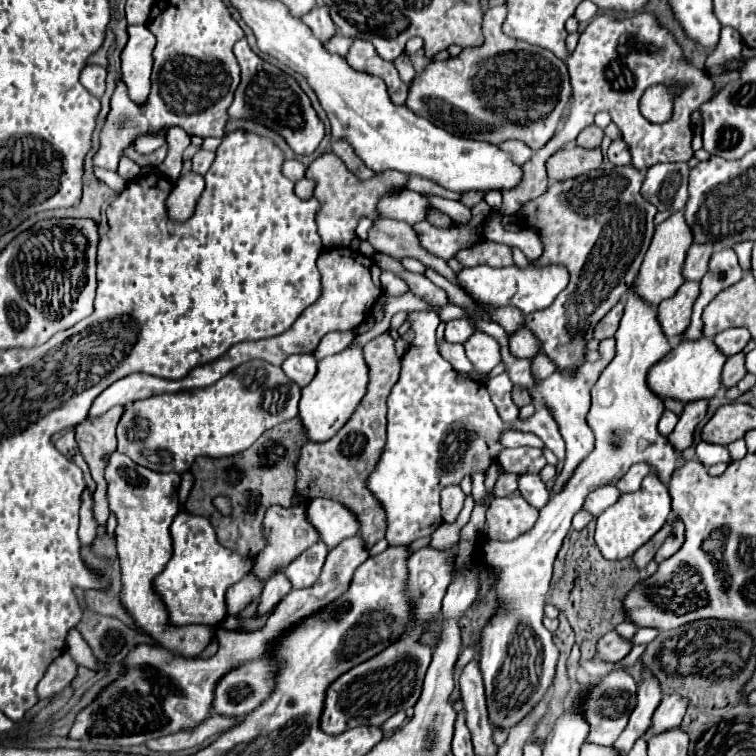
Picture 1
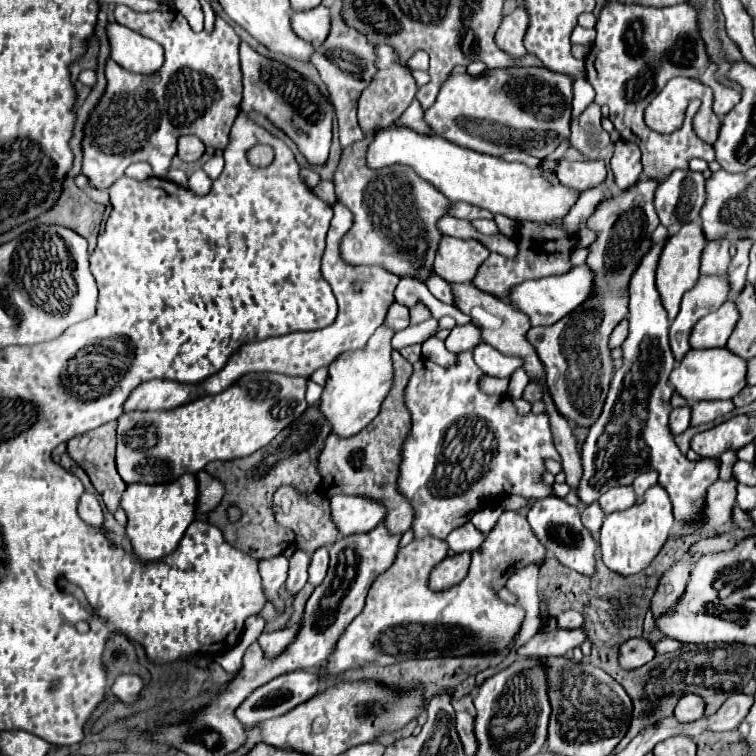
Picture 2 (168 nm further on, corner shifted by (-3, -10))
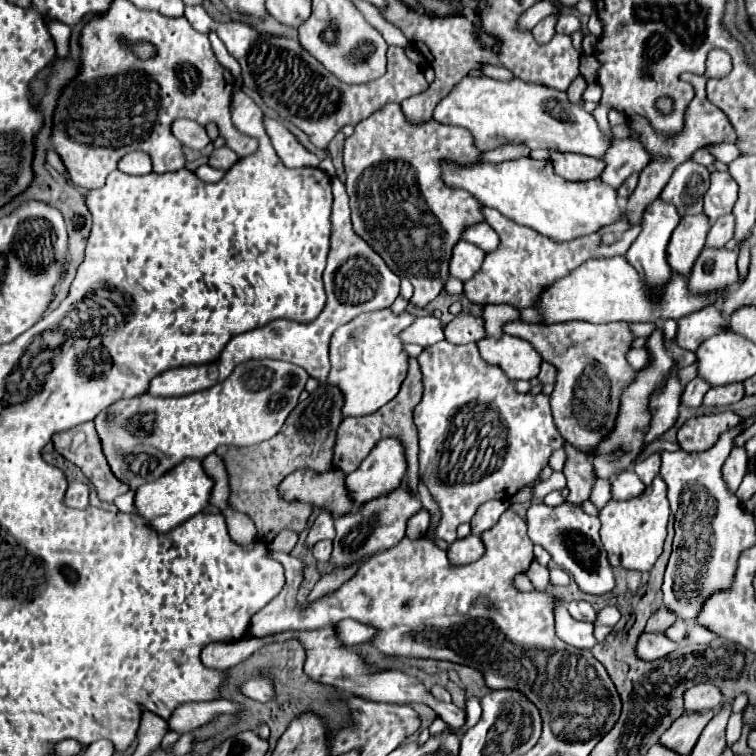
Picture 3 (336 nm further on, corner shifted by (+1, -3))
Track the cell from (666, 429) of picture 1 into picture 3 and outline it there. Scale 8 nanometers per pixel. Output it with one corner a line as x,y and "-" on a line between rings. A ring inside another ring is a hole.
695,377
687,387
685,387
685,393
683,393
683,405
689,405
689,407
699,407
705,393
711,389
711,385
707,381
701,381
701,377

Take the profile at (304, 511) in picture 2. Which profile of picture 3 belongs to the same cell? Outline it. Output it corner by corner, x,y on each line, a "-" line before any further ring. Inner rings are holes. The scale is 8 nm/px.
299,469
285,477
285,481
281,483
281,495
287,501
309,501
315,507
343,515
355,505
353,497
349,497
349,491
345,489
345,477
347,475
337,469
329,469
325,473

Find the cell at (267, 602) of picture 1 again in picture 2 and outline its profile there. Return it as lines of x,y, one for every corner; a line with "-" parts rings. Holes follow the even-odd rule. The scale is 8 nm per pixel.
295,552
291,556
291,560
289,560
289,572
287,572
287,582
285,582
289,594
295,594
295,592
299,592
305,586
309,560
311,560
311,556
305,554
305,552

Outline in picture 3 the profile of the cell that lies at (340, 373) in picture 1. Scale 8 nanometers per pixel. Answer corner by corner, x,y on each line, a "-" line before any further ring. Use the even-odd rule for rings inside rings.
389,307
381,311
361,313
353,317
347,325
337,329
331,337
331,371
327,381
337,385
343,391
345,417
363,417
371,415
389,403
397,393
407,375
409,355
403,349
399,333
415,321
411,311
393,313

